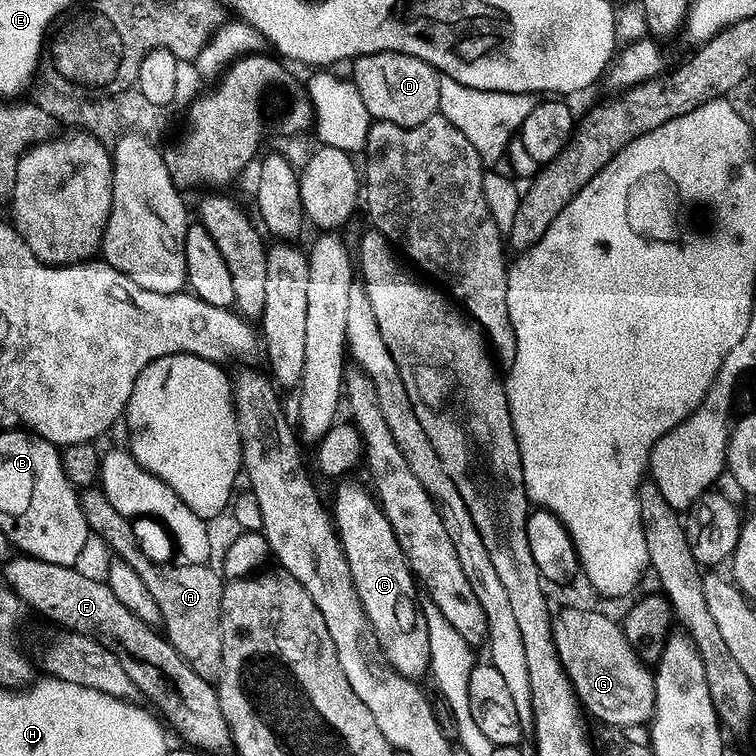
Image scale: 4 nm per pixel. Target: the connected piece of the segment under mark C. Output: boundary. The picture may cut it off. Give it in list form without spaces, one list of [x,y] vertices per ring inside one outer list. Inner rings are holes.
[[[340,484],[336,488],[336,505],[331,505],[331,513],[334,515],[334,525],[341,544],[344,546],[346,562],[350,566],[352,581],[356,587],[358,598],[364,607],[364,613],[368,615],[368,621],[376,632],[378,646],[384,651],[384,657],[388,664],[400,676],[420,678],[429,671],[428,637],[429,629],[420,625],[420,616],[416,613],[416,588],[417,581],[408,566],[398,538],[387,520],[387,516],[378,503],[377,497],[371,491],[368,492],[360,484]]]

